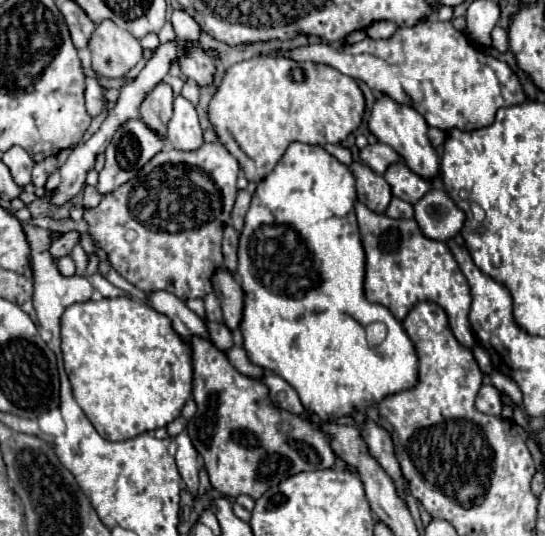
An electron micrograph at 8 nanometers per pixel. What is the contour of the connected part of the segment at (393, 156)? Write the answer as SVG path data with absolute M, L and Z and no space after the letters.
M375 143L375 145L367 145L359 151L359 157L365 165L369 165L375 173L383 175L385 169L391 165L391 163L397 163L399 161L399 155L385 143Z

